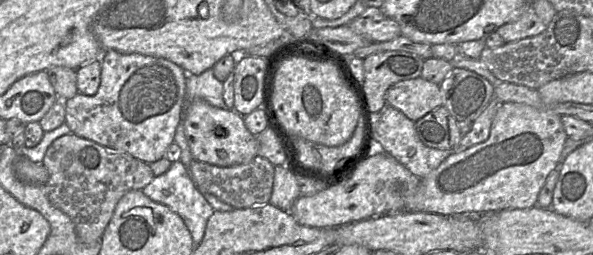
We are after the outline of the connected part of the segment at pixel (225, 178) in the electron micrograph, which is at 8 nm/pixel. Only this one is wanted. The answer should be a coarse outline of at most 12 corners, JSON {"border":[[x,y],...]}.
{"border":[[256,156],[219,167],[193,160],[201,193],[235,209],[269,203],[275,166]]}

